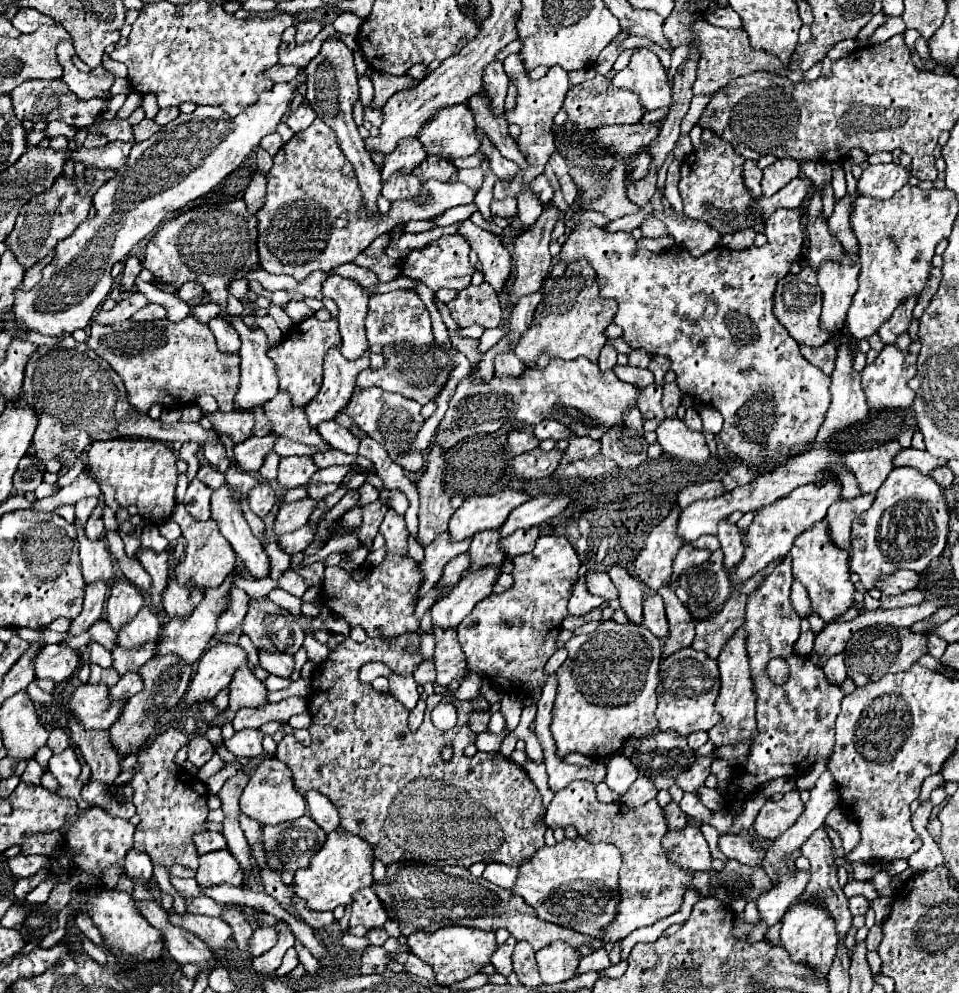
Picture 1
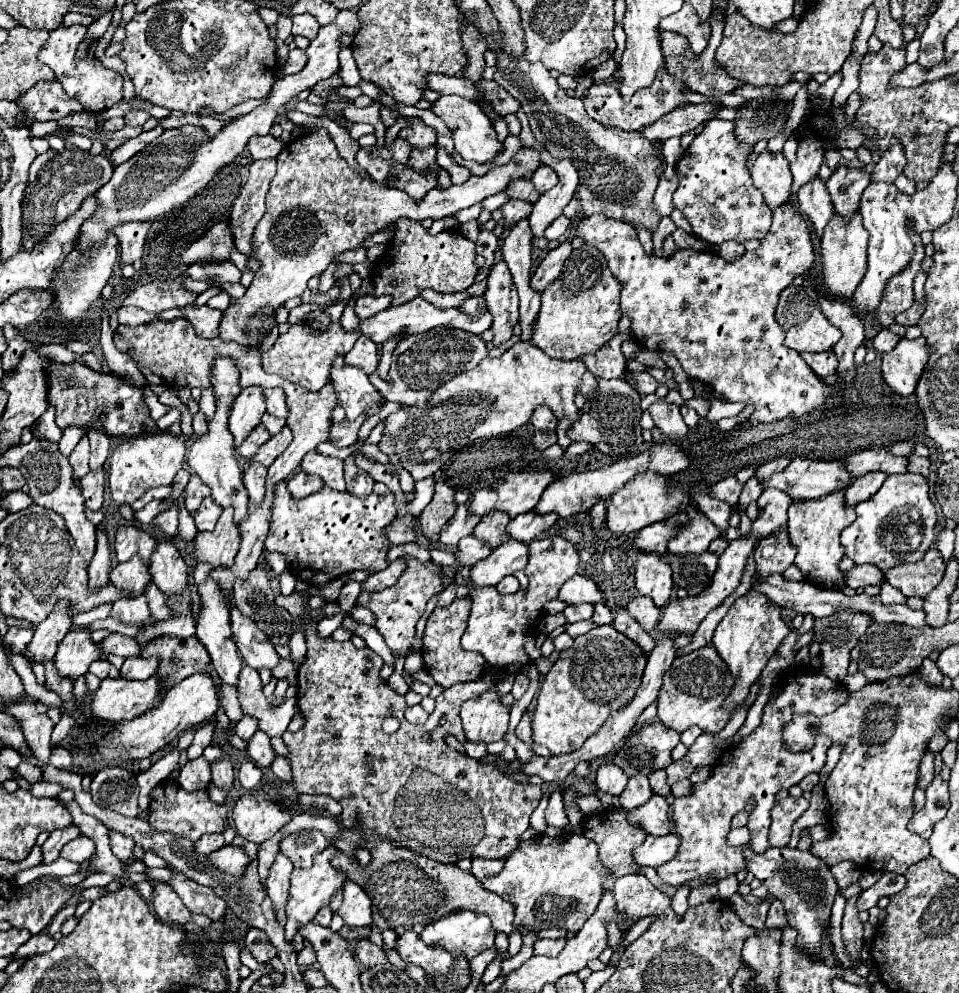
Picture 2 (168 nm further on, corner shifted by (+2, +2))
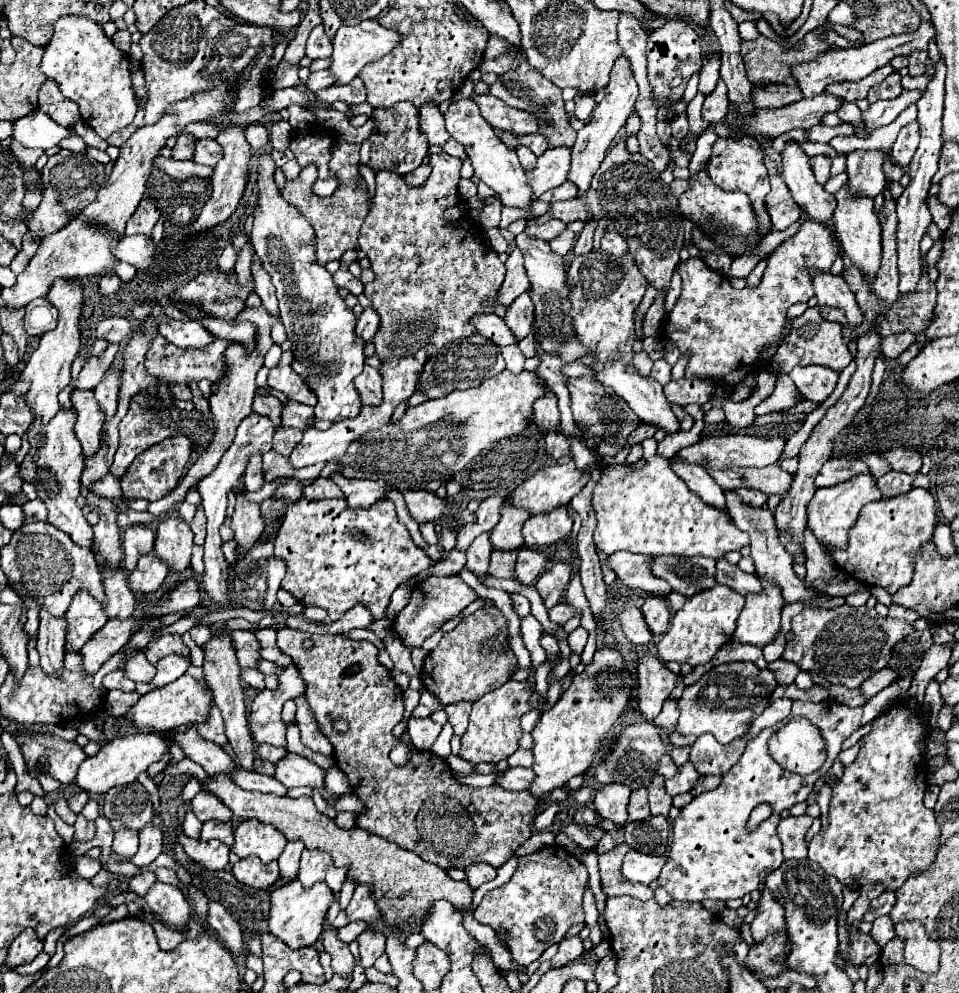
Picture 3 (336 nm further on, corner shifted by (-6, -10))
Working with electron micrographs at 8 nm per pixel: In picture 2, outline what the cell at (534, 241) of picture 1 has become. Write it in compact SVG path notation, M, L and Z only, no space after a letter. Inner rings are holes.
M522 107L516 113L517 118L521 123L521 133L519 135L523 147L532 147L536 149L544 164L552 166L560 178L560 182L544 192L532 206L532 214L530 214L530 228L534 236L544 236L544 230L558 218L562 216L562 208L570 202L570 198L576 192L578 186L578 172L572 166L570 160L566 158L553 157L545 147L537 142L533 133L531 132L530 125L526 114L523 112Z

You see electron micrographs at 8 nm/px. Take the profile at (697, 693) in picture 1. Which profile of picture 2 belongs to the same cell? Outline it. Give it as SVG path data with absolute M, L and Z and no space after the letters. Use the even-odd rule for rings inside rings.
M712 646L678 656L664 674L664 684L658 694L658 718L676 732L684 732L690 726L698 726L704 732L720 732L730 720L728 712L720 708L724 696L728 696L728 688L732 688L732 676L728 676L728 668L724 668L724 662Z

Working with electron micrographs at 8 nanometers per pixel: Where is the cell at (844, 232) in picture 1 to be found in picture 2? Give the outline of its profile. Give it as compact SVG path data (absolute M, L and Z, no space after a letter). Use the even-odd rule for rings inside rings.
M840 166L826 182L836 214L850 220L858 212L860 196L866 186L868 186L868 174L864 174L860 168Z

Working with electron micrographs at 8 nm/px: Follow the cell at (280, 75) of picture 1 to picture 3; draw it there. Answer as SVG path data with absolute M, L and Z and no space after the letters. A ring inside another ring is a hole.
M320 70L320 72L312 72L310 78L308 78L308 88L312 92L316 90L322 90L322 88L328 88L328 86L334 86L336 84L336 78L330 70Z

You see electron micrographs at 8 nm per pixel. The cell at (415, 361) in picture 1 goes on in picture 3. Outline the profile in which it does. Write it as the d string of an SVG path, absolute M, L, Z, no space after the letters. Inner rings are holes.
M480 334L470 336L470 338L460 338L460 340L446 344L444 348L440 348L440 352L428 360L428 364L424 366L424 372L420 376L418 390L422 390L426 394L426 398L438 398L452 390L466 390L470 386L478 386L484 380L494 378L496 374L504 372L504 368L506 366L504 366L504 358L500 354L500 346L496 346L492 340L488 340Z

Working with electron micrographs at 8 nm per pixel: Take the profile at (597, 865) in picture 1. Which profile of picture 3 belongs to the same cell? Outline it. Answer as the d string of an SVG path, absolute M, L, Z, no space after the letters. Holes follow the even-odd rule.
M552 844L546 848L540 848L534 854L522 856L518 860L516 872L514 876L502 884L500 888L488 892L480 906L474 910L474 920L478 920L480 924L492 926L496 932L506 930L506 942L504 946L510 950L514 962L522 964L522 966L530 966L534 960L538 960L542 956L542 952L552 946L558 944L564 934L574 926L574 924L582 924L584 922L584 910L582 910L582 894L588 882L588 870L584 864L580 864L566 848Z

